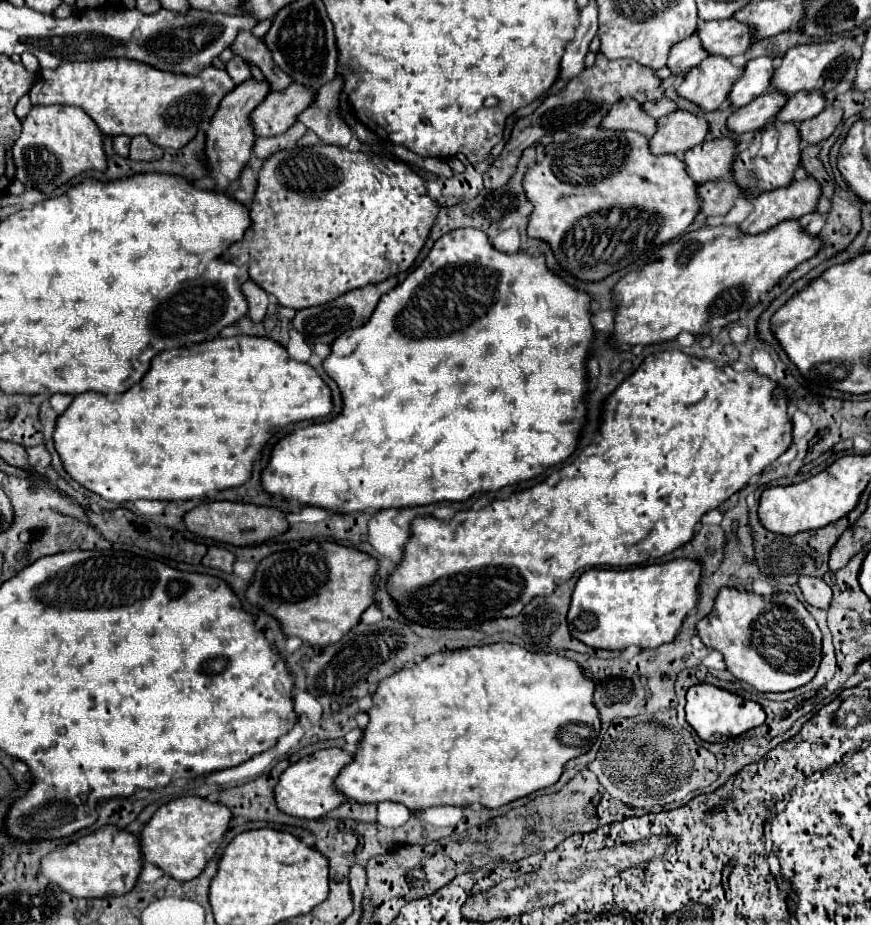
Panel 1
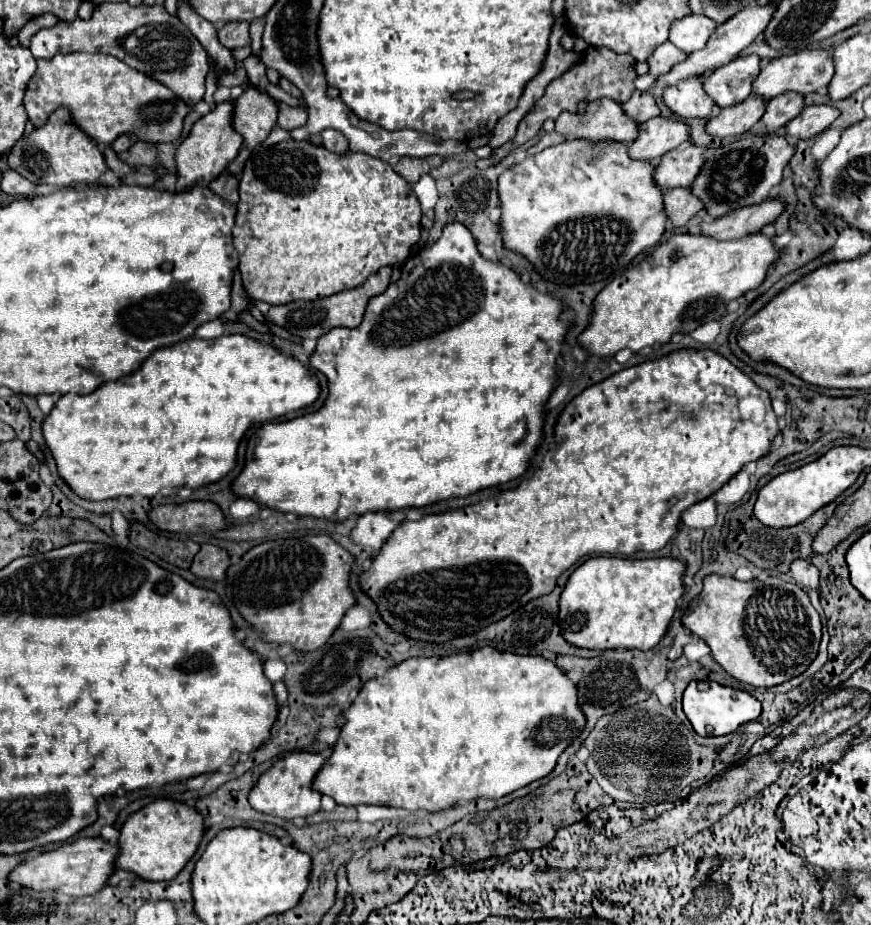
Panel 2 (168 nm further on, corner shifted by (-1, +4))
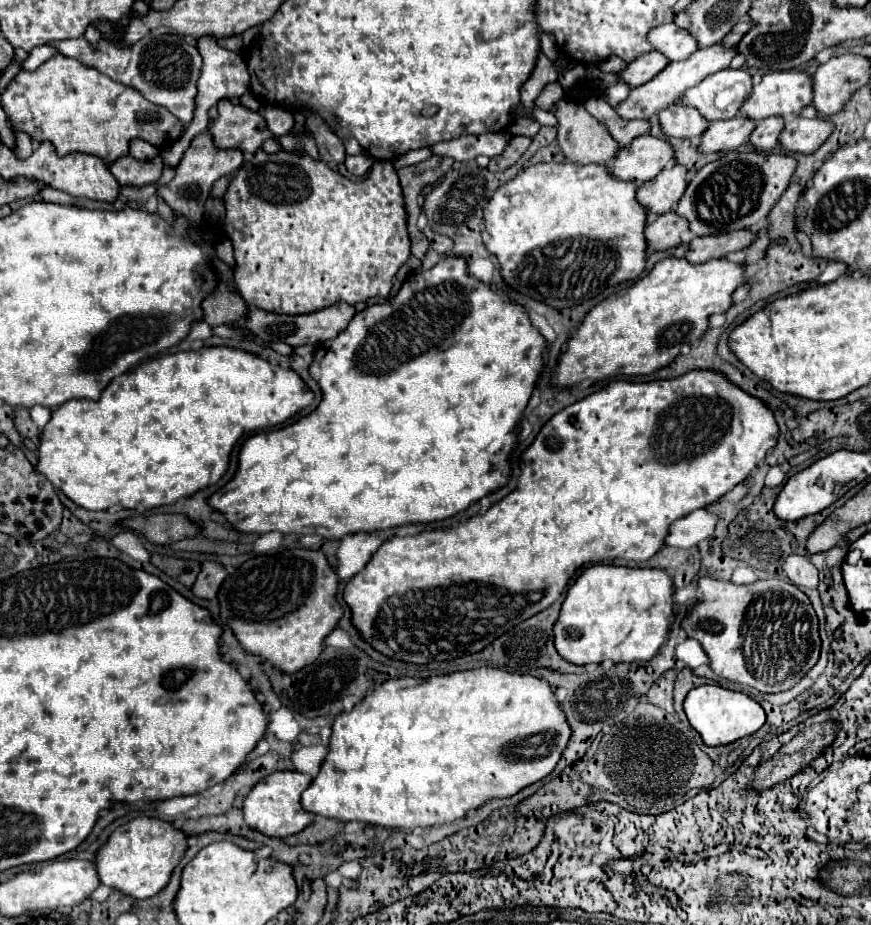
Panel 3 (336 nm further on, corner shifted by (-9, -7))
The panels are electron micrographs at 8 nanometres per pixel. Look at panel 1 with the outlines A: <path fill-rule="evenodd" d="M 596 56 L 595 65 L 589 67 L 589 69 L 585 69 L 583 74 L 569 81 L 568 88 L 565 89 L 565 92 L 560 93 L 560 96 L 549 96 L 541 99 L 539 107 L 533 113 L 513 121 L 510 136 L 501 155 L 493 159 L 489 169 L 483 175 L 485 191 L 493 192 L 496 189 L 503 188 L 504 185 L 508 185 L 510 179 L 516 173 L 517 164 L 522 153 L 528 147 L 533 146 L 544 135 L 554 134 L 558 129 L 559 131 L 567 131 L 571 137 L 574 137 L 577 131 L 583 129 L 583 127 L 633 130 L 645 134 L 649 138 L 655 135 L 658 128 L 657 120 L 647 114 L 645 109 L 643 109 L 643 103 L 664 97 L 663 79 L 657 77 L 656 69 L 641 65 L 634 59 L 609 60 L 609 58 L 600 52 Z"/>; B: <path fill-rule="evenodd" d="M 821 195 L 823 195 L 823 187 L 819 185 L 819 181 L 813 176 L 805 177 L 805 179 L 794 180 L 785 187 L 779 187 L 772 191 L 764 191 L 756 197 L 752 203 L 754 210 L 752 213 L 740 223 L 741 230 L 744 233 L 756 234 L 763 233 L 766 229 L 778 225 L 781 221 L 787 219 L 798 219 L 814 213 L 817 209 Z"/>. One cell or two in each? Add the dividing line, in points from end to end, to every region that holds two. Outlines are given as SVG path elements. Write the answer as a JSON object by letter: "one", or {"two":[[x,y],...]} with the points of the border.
{"A":{"two":[[642,104],[631,96],[621,98],[611,106],[600,123],[601,126]]},"B":"one"}

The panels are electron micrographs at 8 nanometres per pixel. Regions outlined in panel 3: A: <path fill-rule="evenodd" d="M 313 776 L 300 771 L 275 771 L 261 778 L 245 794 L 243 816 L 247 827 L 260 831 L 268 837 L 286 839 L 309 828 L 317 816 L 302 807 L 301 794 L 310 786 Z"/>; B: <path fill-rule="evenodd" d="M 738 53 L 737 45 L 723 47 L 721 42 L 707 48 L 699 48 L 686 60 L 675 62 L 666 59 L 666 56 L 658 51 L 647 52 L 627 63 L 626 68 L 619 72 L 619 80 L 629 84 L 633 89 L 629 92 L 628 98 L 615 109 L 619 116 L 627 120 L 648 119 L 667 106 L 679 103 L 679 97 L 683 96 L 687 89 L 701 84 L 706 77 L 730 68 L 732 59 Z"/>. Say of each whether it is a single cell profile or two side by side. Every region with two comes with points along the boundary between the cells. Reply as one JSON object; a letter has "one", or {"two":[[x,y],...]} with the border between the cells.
{"A":"one","B":{"two":[[671,61],[653,78],[633,87]]}}

